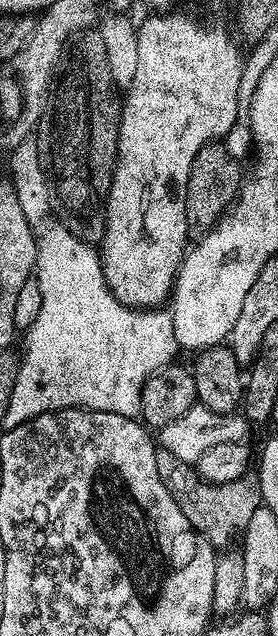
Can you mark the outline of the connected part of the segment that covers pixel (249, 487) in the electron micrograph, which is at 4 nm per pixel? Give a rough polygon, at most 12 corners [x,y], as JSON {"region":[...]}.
{"region":[[162,455],[170,494],[215,547],[261,508],[257,476],[224,486]]}

